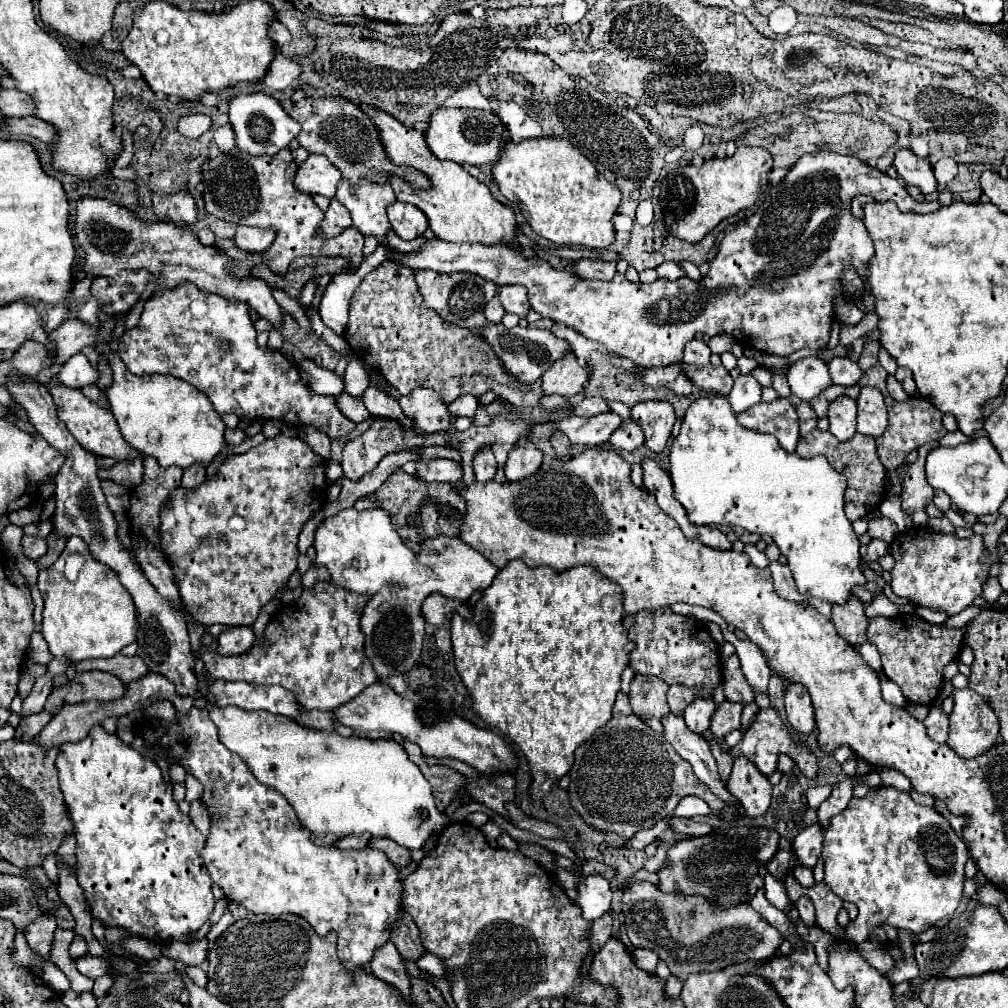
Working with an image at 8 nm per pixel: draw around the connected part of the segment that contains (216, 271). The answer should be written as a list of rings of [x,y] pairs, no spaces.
[[[85,196],[77,200],[75,226],[71,228],[71,234],[85,250],[85,274],[117,276],[121,270],[143,268],[151,274],[159,274],[155,286],[175,288],[177,284],[193,282],[205,292],[215,292],[225,298],[247,302],[253,310],[259,312],[261,318],[267,318],[275,330],[283,330],[281,308],[275,302],[271,288],[263,280],[233,280],[231,276],[225,276],[225,264],[229,264],[231,258],[219,252],[215,246],[201,246],[199,238],[189,228],[181,228],[165,220],[143,222],[125,206]]]

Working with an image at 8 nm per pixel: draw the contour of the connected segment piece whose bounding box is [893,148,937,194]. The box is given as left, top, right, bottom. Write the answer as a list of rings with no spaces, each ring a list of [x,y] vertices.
[[[903,148],[895,152],[893,166],[907,184],[919,186],[923,194],[931,194],[937,190],[937,180],[933,176],[933,170],[927,158],[919,158],[911,150]]]

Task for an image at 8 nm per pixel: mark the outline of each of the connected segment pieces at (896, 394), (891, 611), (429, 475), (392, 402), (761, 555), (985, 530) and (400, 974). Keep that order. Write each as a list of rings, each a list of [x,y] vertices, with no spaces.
[[[887,376],[887,390],[889,390],[889,394],[895,398],[895,400],[899,400],[899,402],[905,402],[905,400],[909,400],[909,394],[903,390],[903,386],[895,380],[895,376]]]
[[[879,594],[869,605],[865,606],[865,614],[869,619],[873,616],[895,617],[899,614],[899,606],[891,602],[885,594]]]
[[[435,458],[429,462],[419,460],[415,476],[423,482],[459,482],[461,480],[461,464],[455,464],[453,460],[445,458]]]
[[[369,386],[365,390],[365,396],[363,396],[363,402],[367,406],[367,410],[373,414],[373,416],[387,416],[387,418],[395,418],[400,421],[406,427],[414,427],[414,422],[403,414],[399,402],[391,396],[387,396],[385,392]]]
[[[745,546],[745,552],[749,554],[749,558],[751,558],[751,562],[757,566],[757,568],[767,568],[769,566],[769,560],[767,560],[767,556],[765,556],[765,552],[761,552],[761,550],[757,550],[755,546]]]
[[[999,516],[995,524],[981,524],[977,522],[973,526],[973,532],[975,534],[981,534],[983,536],[983,542],[985,542],[985,548],[987,548],[987,564],[995,564],[997,558],[995,558],[995,552],[997,552],[997,538],[1001,534],[1001,530],[1007,528],[1007,518],[1005,516]]]
[[[391,942],[381,946],[381,950],[377,950],[377,956],[373,958],[373,964],[369,964],[369,966],[379,980],[397,988],[401,998],[405,1002],[413,1004],[413,1000],[411,1000],[411,976],[407,974],[405,962]]]

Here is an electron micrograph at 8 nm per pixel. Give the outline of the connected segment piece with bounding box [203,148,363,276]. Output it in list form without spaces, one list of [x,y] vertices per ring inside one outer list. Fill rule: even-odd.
[[[285,148],[277,156],[251,156],[243,150],[231,150],[225,154],[219,154],[217,158],[211,158],[207,164],[203,164],[203,200],[207,214],[213,214],[225,222],[233,224],[245,224],[245,226],[275,226],[277,238],[273,246],[265,252],[273,272],[285,274],[289,268],[289,262],[301,254],[317,254],[317,256],[349,256],[351,268],[345,274],[351,274],[357,270],[357,266],[363,260],[363,234],[357,232],[357,228],[347,228],[341,236],[333,240],[321,240],[317,238],[317,228],[321,224],[323,212],[313,202],[311,194],[299,192],[293,186],[293,178],[297,172],[297,164],[293,164],[291,150]]]

